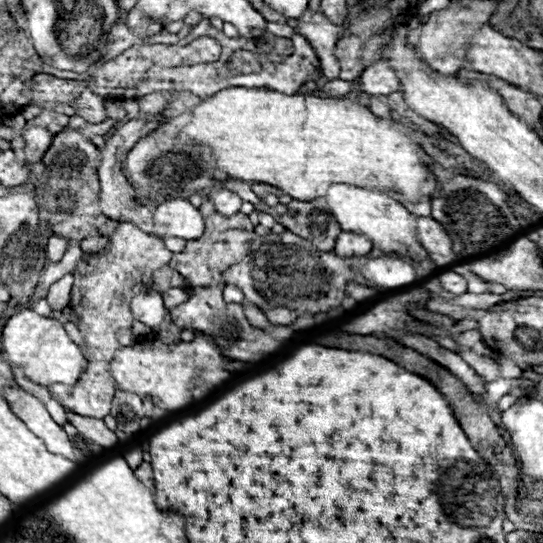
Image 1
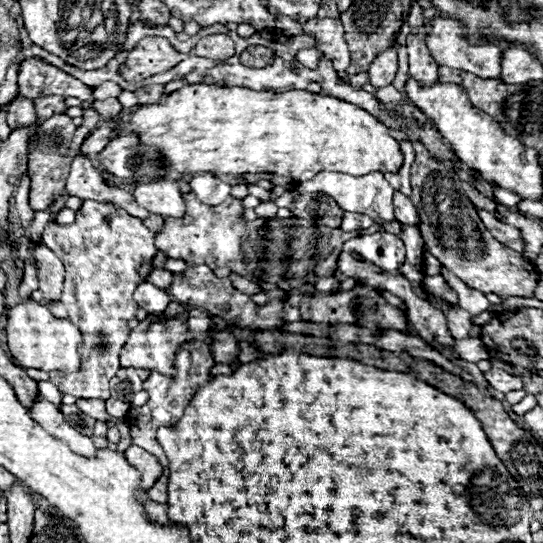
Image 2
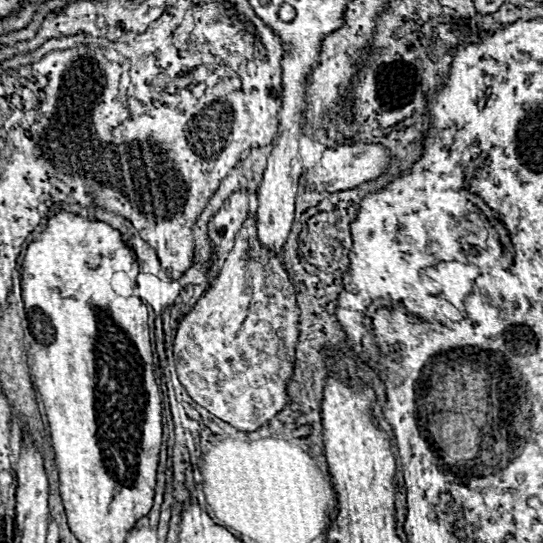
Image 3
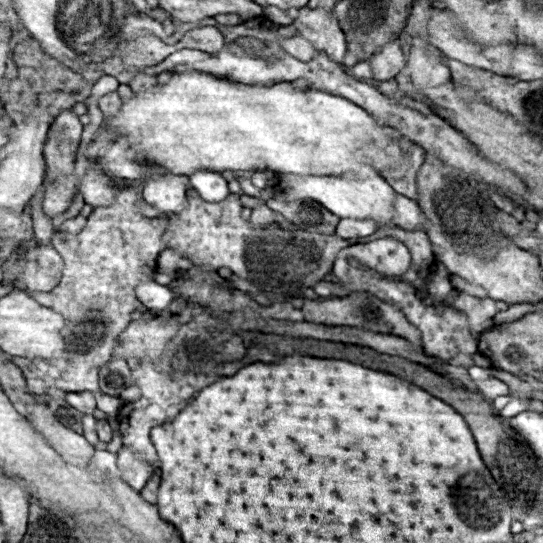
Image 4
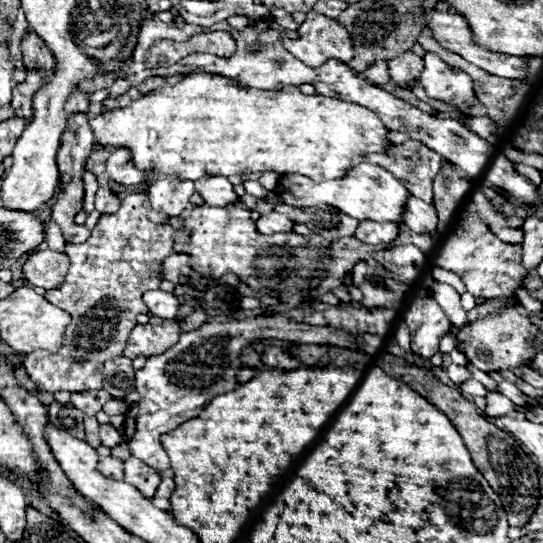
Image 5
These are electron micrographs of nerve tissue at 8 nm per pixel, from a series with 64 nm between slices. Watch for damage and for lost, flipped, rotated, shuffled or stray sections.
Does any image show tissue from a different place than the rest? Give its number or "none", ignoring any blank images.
3

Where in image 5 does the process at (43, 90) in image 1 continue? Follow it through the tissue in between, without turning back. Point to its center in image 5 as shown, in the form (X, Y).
(36, 56)

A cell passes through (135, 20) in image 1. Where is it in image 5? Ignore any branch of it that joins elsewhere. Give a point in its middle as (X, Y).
(158, 2)

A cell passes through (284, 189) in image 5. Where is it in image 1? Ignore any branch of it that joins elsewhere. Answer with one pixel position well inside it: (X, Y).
(390, 225)

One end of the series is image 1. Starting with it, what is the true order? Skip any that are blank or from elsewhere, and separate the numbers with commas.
1, 2, 4, 5

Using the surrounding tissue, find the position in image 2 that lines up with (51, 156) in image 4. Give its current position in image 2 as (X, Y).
(39, 151)

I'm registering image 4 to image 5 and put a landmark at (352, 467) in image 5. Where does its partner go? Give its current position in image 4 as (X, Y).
(377, 475)

